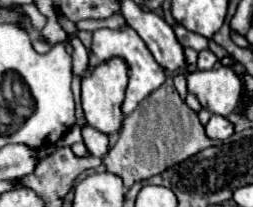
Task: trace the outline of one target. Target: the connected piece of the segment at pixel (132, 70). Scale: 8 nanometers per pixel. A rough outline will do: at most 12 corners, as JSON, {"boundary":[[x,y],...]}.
{"boundary":[[131,26],[93,32],[87,74],[121,56],[129,62],[123,114],[157,90],[165,72]]}

